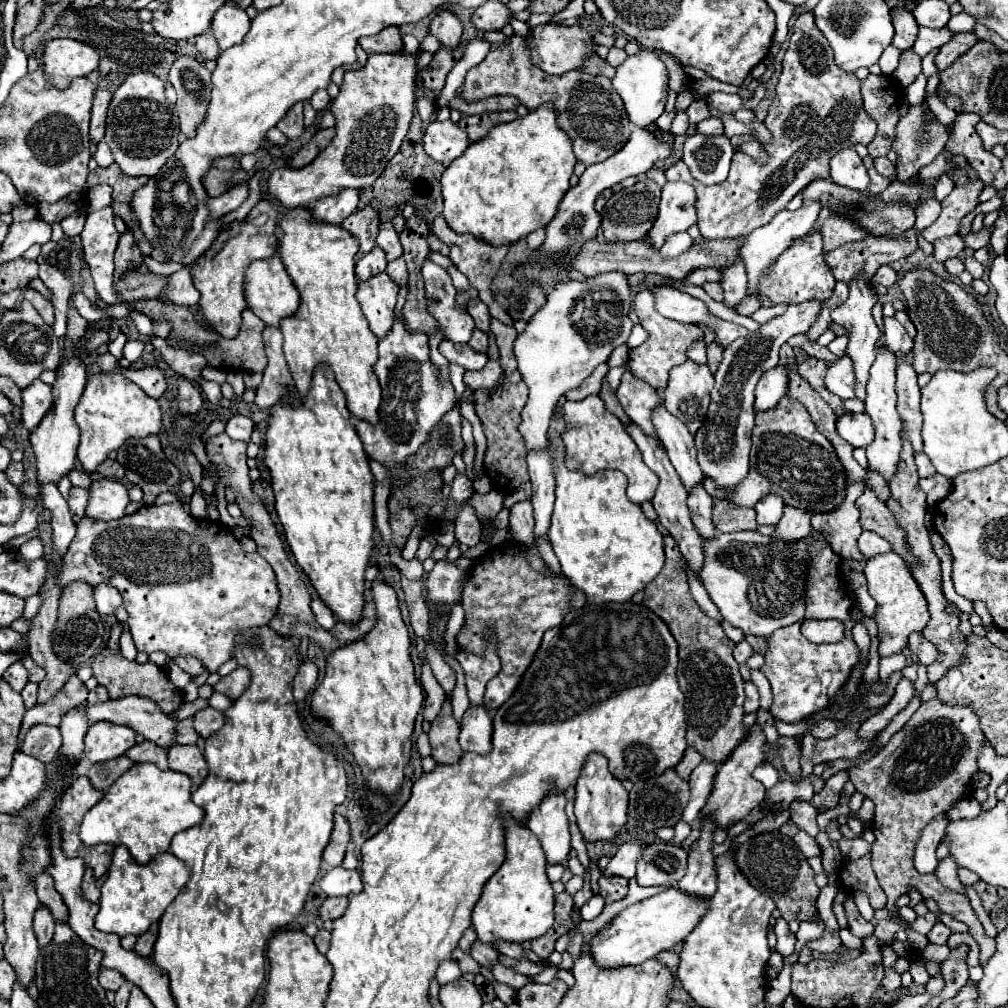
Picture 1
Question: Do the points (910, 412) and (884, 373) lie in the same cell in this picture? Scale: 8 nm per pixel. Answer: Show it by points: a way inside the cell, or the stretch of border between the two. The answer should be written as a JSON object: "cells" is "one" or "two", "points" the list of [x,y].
{"cells":"two","points":[[893,354],[893,356],[895,357],[895,390],[897,393],[897,410],[900,414],[901,420],[903,421],[904,430]]}

